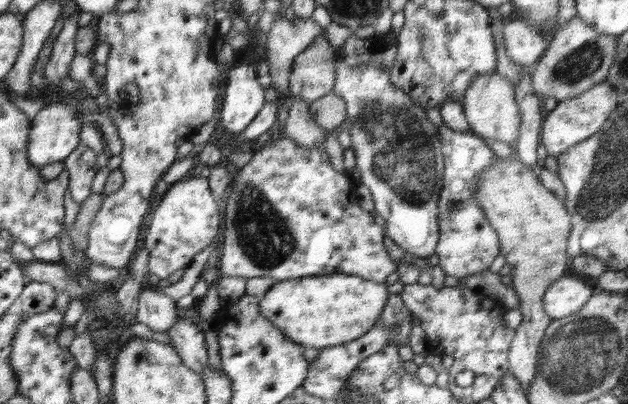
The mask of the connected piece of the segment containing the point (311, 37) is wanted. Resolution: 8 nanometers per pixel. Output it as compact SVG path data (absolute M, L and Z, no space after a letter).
M295 16L295 19L292 21L288 21L285 17L282 19L278 19L273 23L271 29L265 33L266 35L266 48L267 55L266 60L269 66L270 78L271 78L271 86L276 88L280 93L281 98L286 98L289 92L289 76L290 71L293 65L293 60L300 54L302 51L306 50L306 48L312 46L312 42L320 37L324 37L326 40L328 38L325 36L325 29L322 29L315 21L310 18L298 18Z

